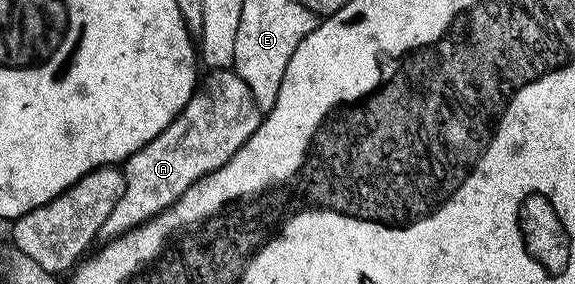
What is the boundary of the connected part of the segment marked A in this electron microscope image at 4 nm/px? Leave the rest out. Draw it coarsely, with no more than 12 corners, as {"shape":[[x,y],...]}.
{"shape":[[216,69],[123,164],[100,230],[127,234],[218,170],[260,126],[235,70]]}

